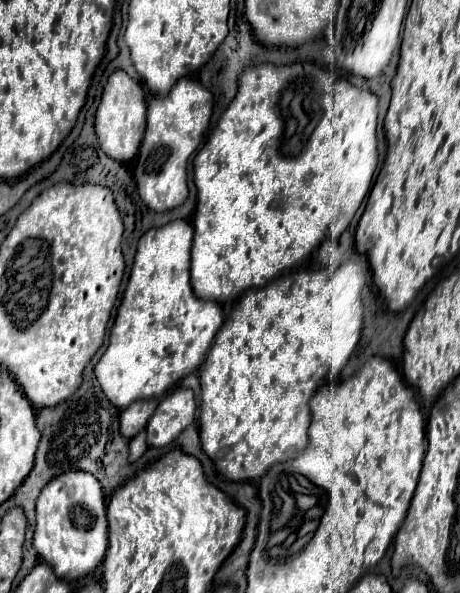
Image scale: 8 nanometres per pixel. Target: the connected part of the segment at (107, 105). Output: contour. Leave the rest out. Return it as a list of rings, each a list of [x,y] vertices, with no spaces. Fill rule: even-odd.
[[[115,69],[105,83],[101,103],[95,113],[95,133],[99,137],[101,149],[117,161],[131,161],[137,155],[137,149],[145,133],[145,113],[145,93],[139,87],[139,83],[133,81],[123,69]]]

